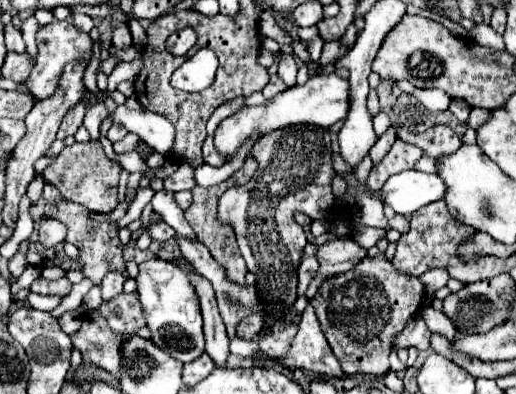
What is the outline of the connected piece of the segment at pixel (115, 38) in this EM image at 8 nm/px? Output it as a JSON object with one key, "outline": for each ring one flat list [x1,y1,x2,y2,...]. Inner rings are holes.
{"outline":[[122,23,113,30,112,43,119,49,128,49,132,47,132,37,130,37,130,31,128,31,128,25]]}

